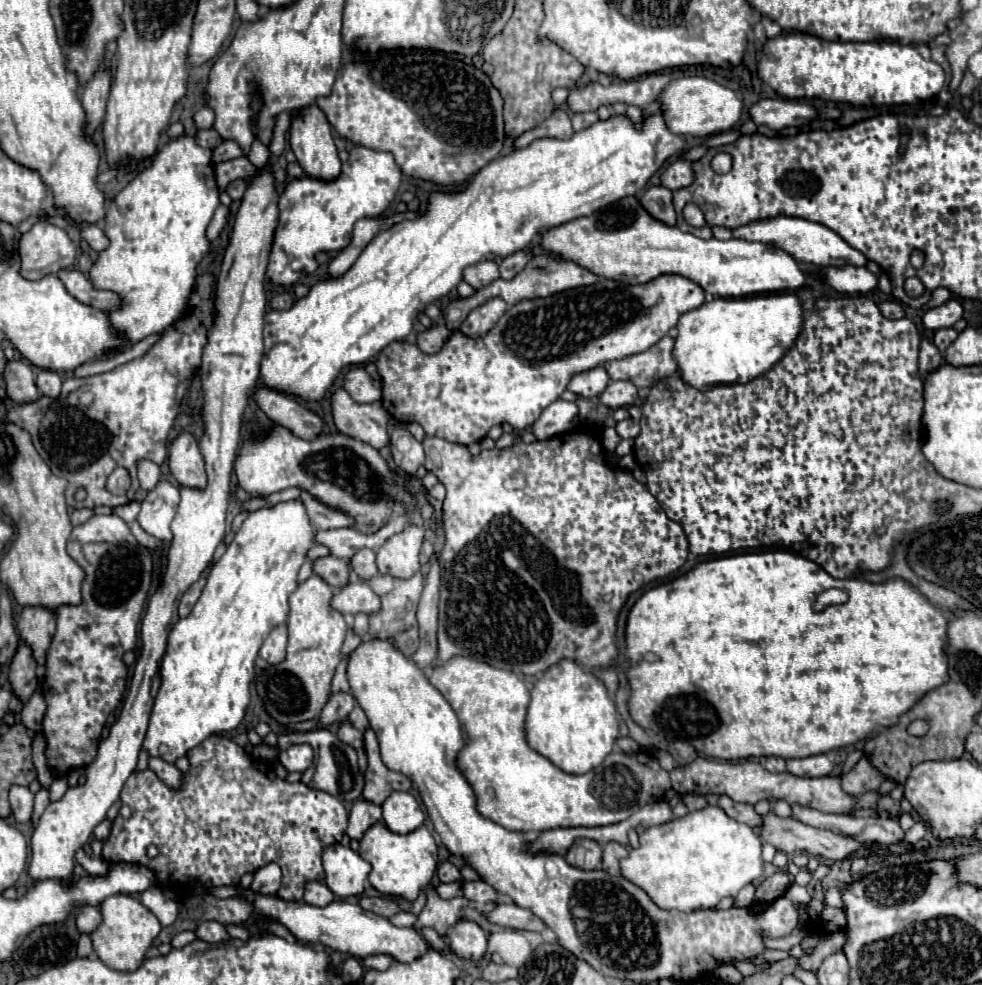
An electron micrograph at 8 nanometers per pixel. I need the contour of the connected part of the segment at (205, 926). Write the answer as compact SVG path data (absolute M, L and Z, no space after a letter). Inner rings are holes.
M206 921L206 923L202 923L202 925L196 929L196 935L198 935L198 939L202 939L202 941L206 941L206 943L212 943L212 945L230 939L226 927L224 927L222 923L216 923L216 921Z

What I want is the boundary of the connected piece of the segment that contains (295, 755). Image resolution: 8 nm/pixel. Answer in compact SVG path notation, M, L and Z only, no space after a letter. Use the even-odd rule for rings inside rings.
M292 745L284 751L280 751L280 755L278 755L280 763L284 765L284 769L288 773L294 773L294 771L304 773L312 765L312 757L314 757L314 751L310 745Z

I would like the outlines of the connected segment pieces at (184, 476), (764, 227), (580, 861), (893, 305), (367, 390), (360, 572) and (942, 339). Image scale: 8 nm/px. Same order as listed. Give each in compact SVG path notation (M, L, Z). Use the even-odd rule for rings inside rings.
M180 433L168 451L168 467L182 487L204 489L208 479L204 471L204 457L196 439L190 433Z
M778 215L778 217L772 217L772 219L752 221L748 225L736 227L734 229L734 237L736 239L744 239L744 241L760 241L760 243L776 245L778 249L788 251L792 257L796 257L800 263L806 263L806 265L818 265L818 267L828 267L828 265L866 265L866 261L868 261L860 251L850 247L838 233L834 233L826 225L812 223L812 221L806 221L806 219L800 219L800 217Z
M580 839L576 841L570 851L566 853L566 861L572 867L584 869L584 871L592 871L600 867L600 859L602 859L602 849L596 841L590 839Z
M882 301L878 307L880 307L880 311L882 311L882 315L886 319L900 319L900 317L904 317L904 309L902 309L902 305L898 301Z
M362 365L352 367L344 375L344 389L352 395L356 403L374 403L380 401L380 389L372 385L372 377L364 371Z
M360 549L360 551L356 551L356 555L350 559L350 567L362 579L376 577L378 575L376 553L372 549Z
M938 329L936 333L934 333L934 345L940 349L940 351L944 351L944 349L948 349L954 341L956 341L956 329Z

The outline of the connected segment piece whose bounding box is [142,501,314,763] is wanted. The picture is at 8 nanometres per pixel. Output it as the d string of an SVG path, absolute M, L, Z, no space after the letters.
M300 501L276 503L270 509L258 509L246 517L234 535L226 553L212 567L200 599L186 619L180 619L168 635L168 647L160 665L160 689L152 707L144 751L176 763L192 747L216 733L236 729L250 703L250 681L254 677L254 661L258 649L272 627L288 619L288 595L298 587L298 569L306 559L306 551L314 545L314 529L308 523L306 509Z

